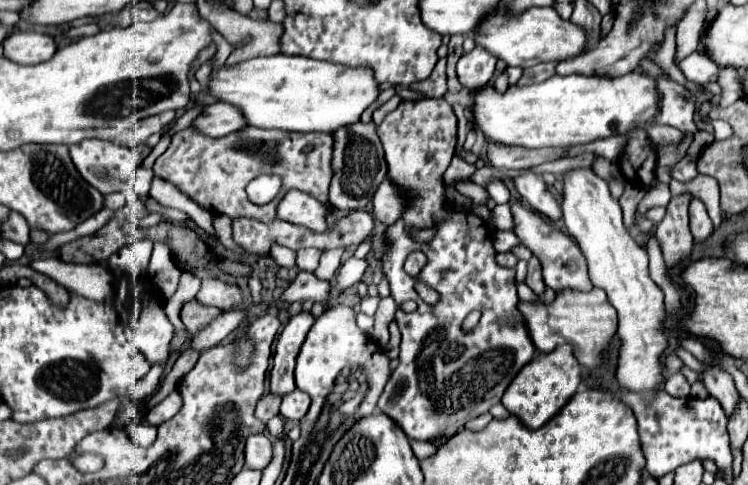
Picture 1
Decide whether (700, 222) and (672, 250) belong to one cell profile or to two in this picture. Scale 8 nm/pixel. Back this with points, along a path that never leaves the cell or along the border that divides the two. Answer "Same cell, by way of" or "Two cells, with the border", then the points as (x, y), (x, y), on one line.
Two cells, with the border (694, 197), (693, 200), (691, 200), (688, 211), (690, 220), (690, 231), (692, 237), (694, 238), (694, 243)

